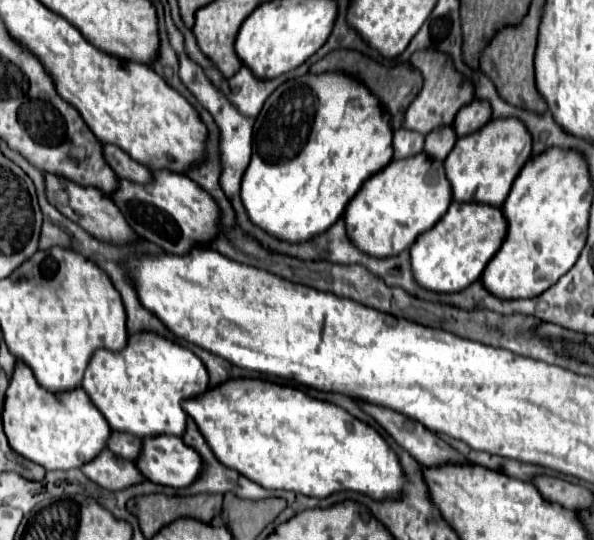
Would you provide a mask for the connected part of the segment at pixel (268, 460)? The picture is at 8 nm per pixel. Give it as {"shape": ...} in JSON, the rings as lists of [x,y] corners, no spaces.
{"shape":[[[229,379],[199,397],[183,401],[183,409],[193,417],[207,445],[225,467],[239,471],[265,489],[287,489],[319,499],[341,489],[351,489],[377,501],[399,497],[403,491],[405,475],[397,455],[373,427],[355,419],[339,405],[319,401],[297,387],[267,379]]]}

